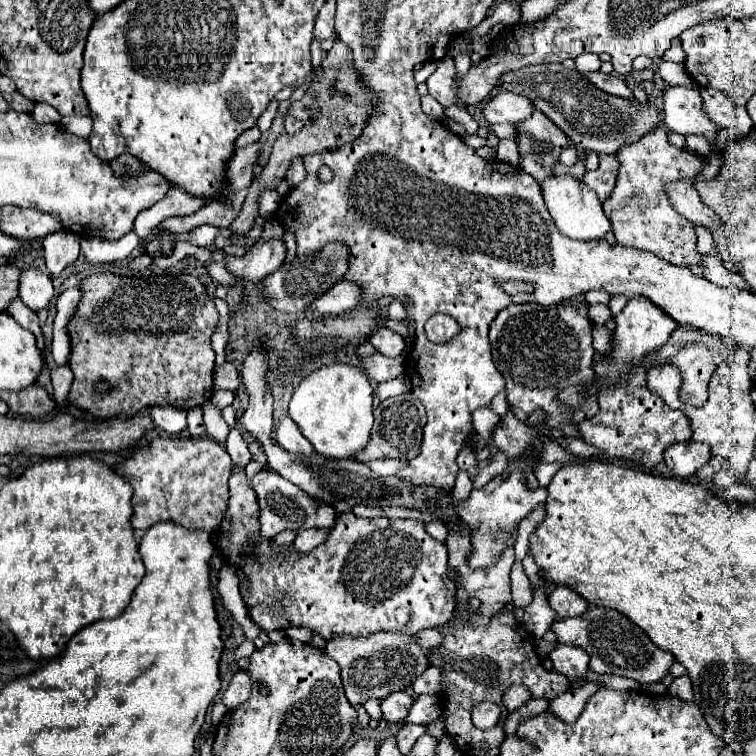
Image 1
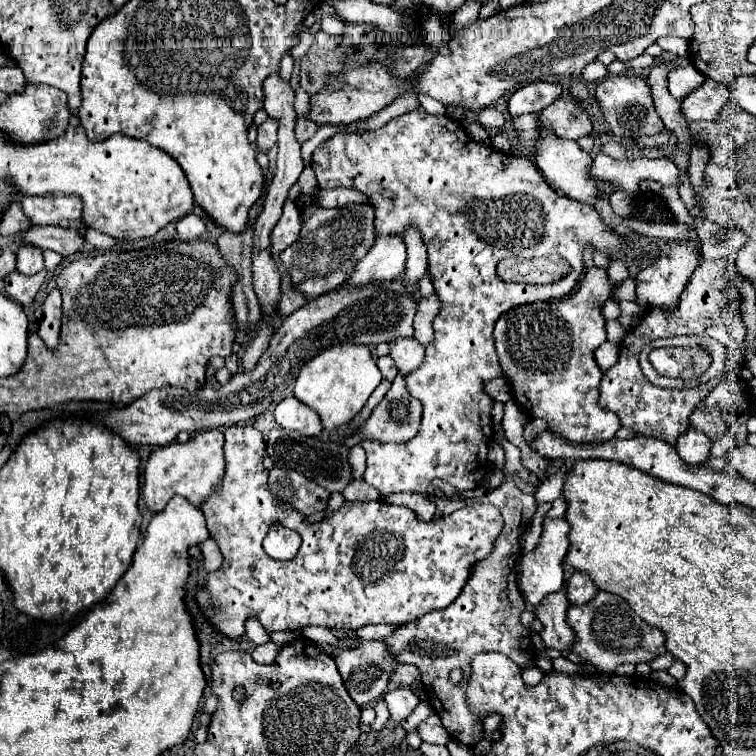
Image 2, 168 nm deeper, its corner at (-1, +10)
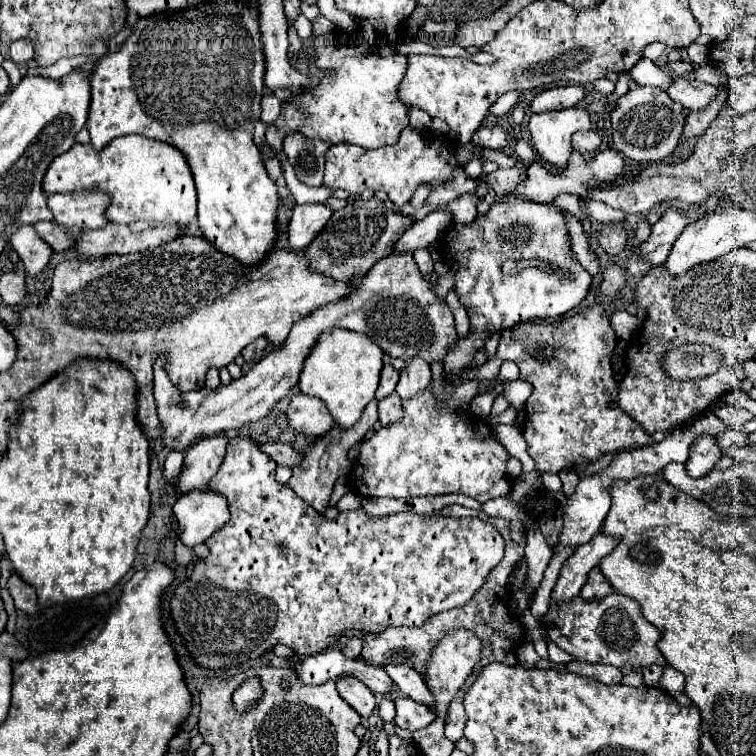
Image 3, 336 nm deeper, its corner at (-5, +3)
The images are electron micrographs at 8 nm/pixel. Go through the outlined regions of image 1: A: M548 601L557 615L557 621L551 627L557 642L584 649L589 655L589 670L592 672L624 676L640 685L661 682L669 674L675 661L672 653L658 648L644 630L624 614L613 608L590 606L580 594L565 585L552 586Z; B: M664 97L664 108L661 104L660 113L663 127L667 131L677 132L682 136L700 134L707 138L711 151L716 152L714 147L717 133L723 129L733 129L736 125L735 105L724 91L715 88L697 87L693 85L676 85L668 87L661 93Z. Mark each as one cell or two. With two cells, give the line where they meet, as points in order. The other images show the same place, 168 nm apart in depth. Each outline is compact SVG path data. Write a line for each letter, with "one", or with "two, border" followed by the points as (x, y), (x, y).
A: two, border (590, 606), (579, 615), (563, 617), (557, 620)
B: two, border (699, 87), (702, 110), (718, 130)

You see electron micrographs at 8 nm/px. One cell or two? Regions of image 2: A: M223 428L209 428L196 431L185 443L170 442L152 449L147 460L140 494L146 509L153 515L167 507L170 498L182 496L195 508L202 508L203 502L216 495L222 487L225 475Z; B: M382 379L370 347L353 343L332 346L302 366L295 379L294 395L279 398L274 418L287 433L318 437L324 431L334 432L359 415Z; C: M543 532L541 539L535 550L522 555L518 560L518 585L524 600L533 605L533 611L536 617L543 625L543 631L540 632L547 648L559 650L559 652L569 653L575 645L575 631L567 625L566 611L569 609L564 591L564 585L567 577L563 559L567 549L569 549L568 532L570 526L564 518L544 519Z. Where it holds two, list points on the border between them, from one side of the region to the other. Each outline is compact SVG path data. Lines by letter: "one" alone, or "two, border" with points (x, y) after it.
A: one
B: two, border (294, 395), (299, 402), (304, 403), (315, 413), (323, 431)
C: two, border (563, 589), (552, 594), (535, 611)

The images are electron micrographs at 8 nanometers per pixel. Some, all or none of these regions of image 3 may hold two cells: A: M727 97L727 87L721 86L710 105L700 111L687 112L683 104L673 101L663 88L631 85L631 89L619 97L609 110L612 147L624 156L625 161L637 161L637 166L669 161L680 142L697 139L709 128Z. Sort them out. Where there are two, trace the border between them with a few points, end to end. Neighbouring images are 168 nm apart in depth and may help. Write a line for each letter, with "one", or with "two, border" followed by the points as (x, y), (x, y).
A: two, border (688, 112), (681, 135), (682, 141)

